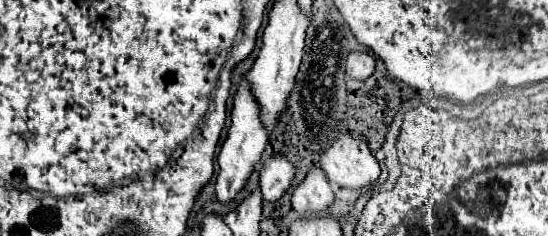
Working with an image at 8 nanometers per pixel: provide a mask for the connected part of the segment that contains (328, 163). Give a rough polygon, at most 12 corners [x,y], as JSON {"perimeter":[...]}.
{"perimeter":[[342,131],[320,167],[338,187],[364,189],[380,175],[368,143]]}

